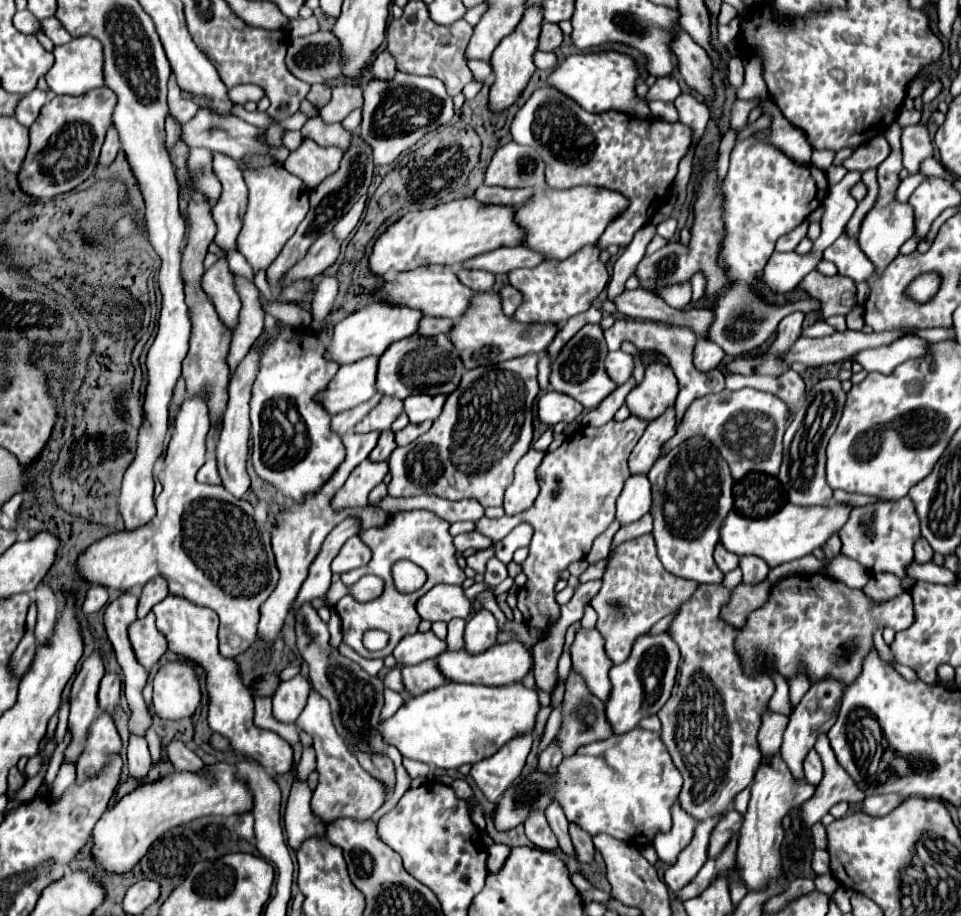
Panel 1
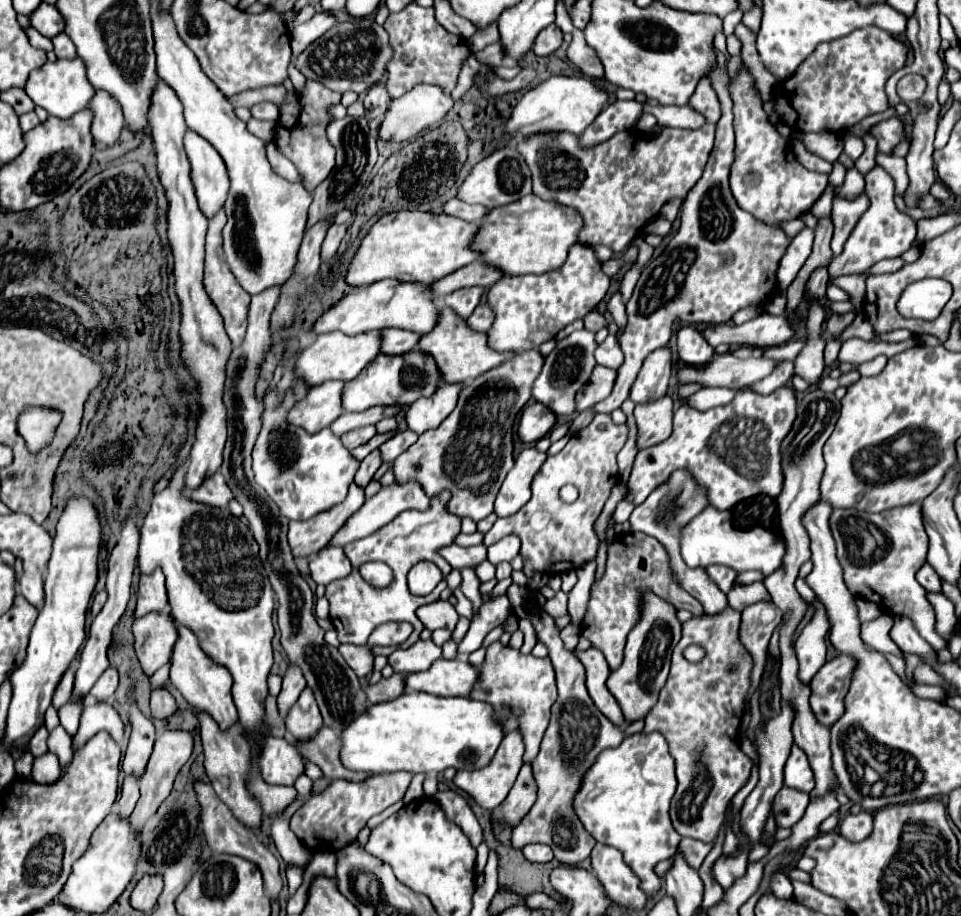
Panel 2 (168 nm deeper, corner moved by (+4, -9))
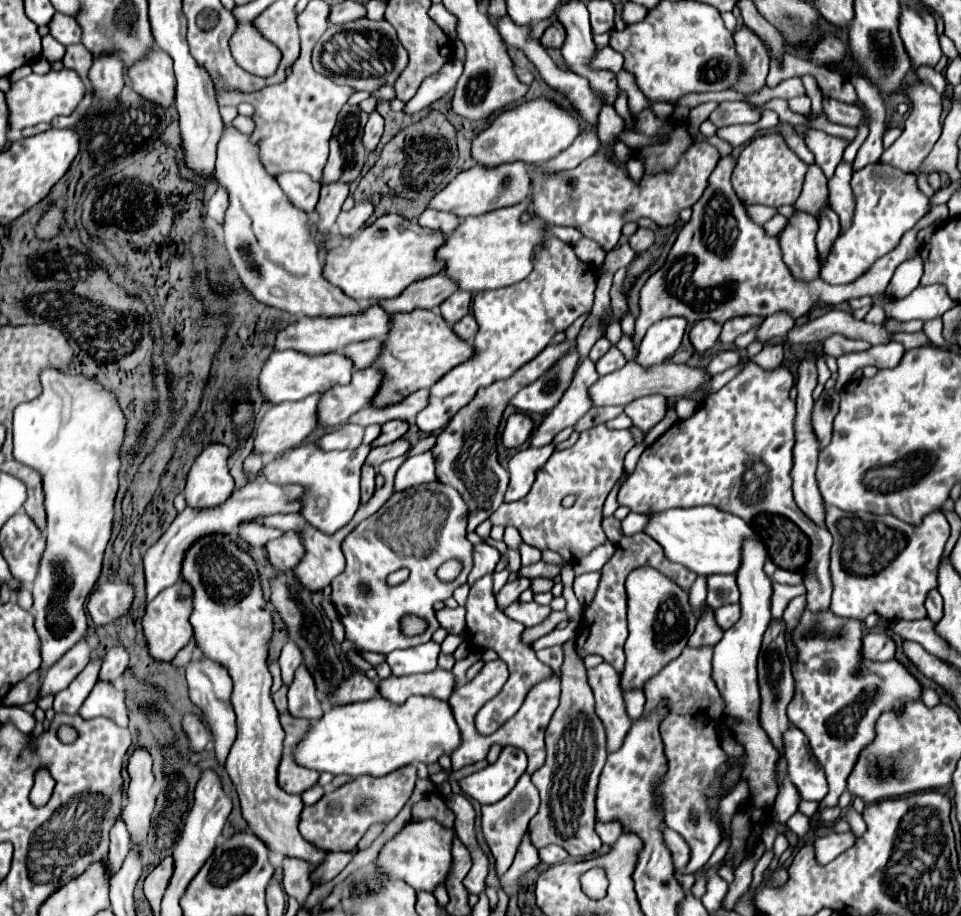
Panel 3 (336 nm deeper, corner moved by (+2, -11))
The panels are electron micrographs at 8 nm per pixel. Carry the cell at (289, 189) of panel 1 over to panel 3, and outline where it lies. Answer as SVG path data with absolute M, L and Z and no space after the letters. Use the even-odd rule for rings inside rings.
M224 126L218 142L216 180L228 192L230 206L224 220L224 248L244 288L262 304L286 310L294 316L338 316L360 312L364 302L344 296L330 284L318 260L318 246L310 234L310 216L296 208L282 192L274 176L268 176L250 136Z

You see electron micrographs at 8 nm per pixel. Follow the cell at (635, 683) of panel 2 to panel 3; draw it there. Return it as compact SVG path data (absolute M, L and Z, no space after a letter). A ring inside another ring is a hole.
M636 568L630 572L626 580L628 592L628 640L626 640L626 668L620 678L622 692L628 688L644 690L644 684L656 676L664 668L680 656L680 652L688 644L688 636L694 632L696 618L688 604L688 594L678 588L672 580L664 574L656 572L654 568Z

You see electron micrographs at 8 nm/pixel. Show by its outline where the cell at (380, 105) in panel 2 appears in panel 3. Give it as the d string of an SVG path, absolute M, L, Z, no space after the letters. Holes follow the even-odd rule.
M374 110L368 118L368 124L366 124L366 130L364 130L364 146L370 150L376 148L376 144L380 142L380 136L384 132L384 118Z

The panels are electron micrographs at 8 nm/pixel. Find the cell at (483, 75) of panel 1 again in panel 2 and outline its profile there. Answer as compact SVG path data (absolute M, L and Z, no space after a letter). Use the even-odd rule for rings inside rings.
M496 42L494 46L486 46L486 50L478 52L476 58L478 58L478 62L486 62L486 66L500 66L502 60L506 58L506 54L504 54L502 44Z

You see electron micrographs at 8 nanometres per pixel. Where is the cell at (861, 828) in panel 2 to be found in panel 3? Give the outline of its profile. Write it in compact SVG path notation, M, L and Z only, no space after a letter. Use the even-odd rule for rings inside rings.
M832 832L828 836L820 836L820 838L814 840L816 860L820 864L828 864L836 856L840 856L842 852L846 852L848 848L852 848L856 844L856 840L858 838L852 832Z

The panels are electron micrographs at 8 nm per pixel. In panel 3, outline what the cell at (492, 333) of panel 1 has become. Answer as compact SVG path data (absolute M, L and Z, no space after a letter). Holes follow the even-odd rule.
M416 310L408 314L394 314L390 334L384 338L384 352L380 360L376 360L376 368L384 372L384 384L380 386L374 406L390 406L406 398L408 394L430 388L438 382L446 372L464 364L474 356L474 348L470 342L460 340L450 328L450 324L434 310Z

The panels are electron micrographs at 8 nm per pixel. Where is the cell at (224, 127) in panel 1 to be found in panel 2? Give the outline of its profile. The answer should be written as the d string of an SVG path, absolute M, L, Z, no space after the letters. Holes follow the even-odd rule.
M268 144L268 160L270 160L270 164L272 164L272 170L274 170L278 176L286 178L288 182L302 182L302 178L300 178L298 170L294 168L294 164L292 164L288 158L282 158L282 156L278 154L278 150L274 150L274 144Z

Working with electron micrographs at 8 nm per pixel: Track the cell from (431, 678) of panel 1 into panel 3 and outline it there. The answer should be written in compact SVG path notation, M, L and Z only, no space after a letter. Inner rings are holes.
M356 672L348 680L340 684L336 694L330 698L332 704L352 704L352 702L362 702L378 696L378 684L366 678L366 674Z

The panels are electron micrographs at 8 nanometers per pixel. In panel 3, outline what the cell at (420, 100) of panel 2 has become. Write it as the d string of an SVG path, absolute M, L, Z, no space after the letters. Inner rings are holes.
M450 60L440 72L436 72L434 76L430 76L420 84L416 96L410 102L406 102L404 114L418 114L426 110L430 104L434 104L444 94L448 94L448 90L456 88L460 76L462 76L462 62Z

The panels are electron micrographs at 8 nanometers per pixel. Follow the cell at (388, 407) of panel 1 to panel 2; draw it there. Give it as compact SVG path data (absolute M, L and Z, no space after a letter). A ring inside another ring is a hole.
M362 426L362 428L356 428L356 430L346 432L340 440L342 440L342 444L344 444L348 450L352 450L352 448L356 448L356 446L360 446L360 444L366 444L374 434L376 434L376 428L374 428L374 426Z

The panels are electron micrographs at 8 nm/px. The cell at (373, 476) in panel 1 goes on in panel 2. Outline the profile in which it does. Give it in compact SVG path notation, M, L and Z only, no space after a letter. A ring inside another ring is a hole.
M352 484L346 502L342 502L342 506L326 510L326 514L318 514L318 518L310 518L306 522L290 522L288 544L292 554L296 558L316 554L316 550L320 550L332 540L332 536L362 506L362 502L364 502L364 490Z

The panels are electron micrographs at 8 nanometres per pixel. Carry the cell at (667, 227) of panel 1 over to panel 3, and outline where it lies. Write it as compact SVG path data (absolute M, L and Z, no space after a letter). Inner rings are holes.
M638 228L638 232L630 238L630 246L632 246L632 250L638 252L638 254L650 250L652 244L654 244L654 232L652 232L652 230L642 230L642 228Z

